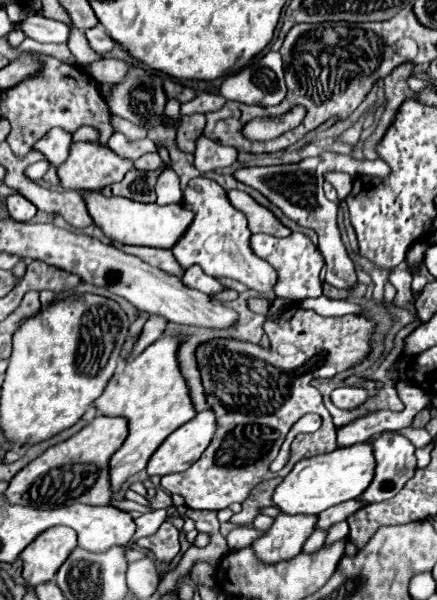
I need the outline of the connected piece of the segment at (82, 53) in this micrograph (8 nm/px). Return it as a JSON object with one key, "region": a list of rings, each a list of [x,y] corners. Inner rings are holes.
{"region":[[[72,25],[72,37],[68,37],[68,47],[70,47],[70,51],[72,51],[72,55],[76,57],[78,63],[92,63],[92,61],[102,59],[96,51],[90,49],[90,45],[84,37],[84,31],[76,29],[74,25]]]}

